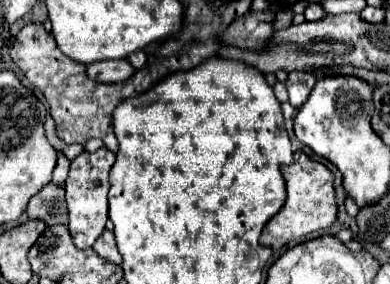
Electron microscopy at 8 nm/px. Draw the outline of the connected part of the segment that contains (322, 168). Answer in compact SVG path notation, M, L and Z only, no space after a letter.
M294 153L292 165L282 167L282 175L286 179L286 189L288 189L288 199L286 205L266 223L262 235L260 235L260 245L266 245L274 251L300 241L312 231L328 229L336 221L336 197L334 197L334 175L328 171L326 165L306 157L304 153Z

